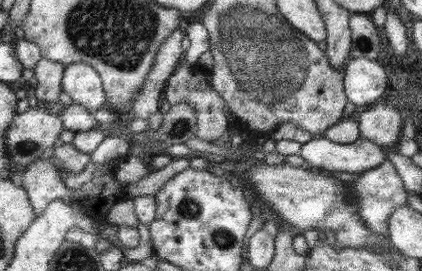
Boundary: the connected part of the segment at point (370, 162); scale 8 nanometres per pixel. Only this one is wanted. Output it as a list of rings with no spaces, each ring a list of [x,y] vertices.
[[[315,136],[301,145],[299,155],[305,164],[350,174],[366,172],[387,161],[387,150],[362,136],[347,144]]]

